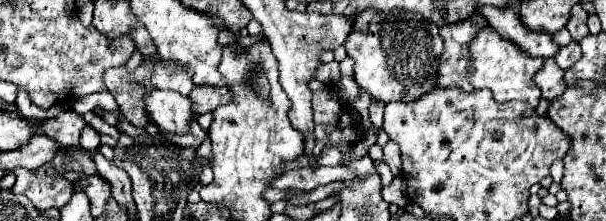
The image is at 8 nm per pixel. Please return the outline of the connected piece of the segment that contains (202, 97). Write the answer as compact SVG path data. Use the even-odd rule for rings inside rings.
M195 86L189 96L191 96L191 102L193 102L195 114L213 112L217 106L227 104L231 100L227 96L227 90L219 88L219 86Z

